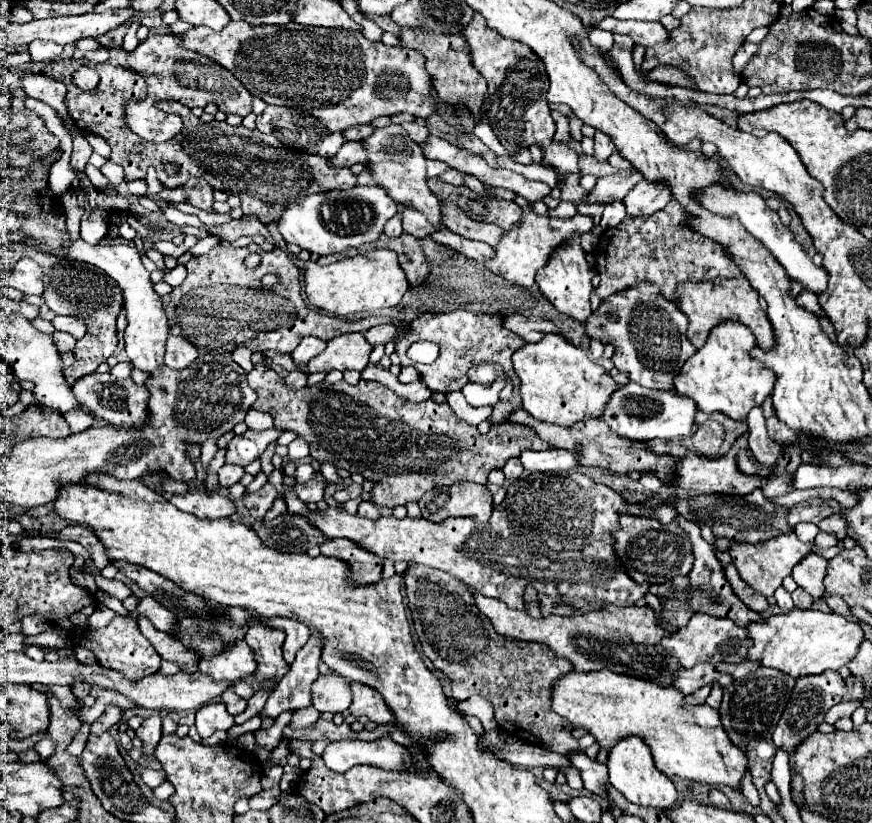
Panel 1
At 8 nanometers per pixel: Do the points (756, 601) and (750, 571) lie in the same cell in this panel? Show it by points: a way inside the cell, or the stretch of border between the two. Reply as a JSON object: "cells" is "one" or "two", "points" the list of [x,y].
{"cells":"two","points":[[733,562],[741,579],[749,587],[755,589],[757,593],[761,593],[761,595],[767,598]]}

